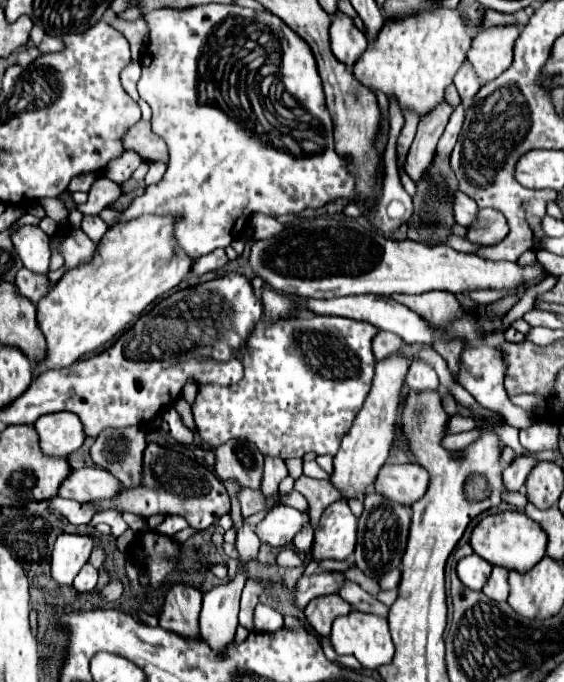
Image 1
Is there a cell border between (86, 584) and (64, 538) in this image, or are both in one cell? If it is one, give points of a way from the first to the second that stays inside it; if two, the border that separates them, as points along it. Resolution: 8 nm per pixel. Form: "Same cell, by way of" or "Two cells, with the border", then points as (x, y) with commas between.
Two cells, with the border (71, 587), (74, 583), (74, 580), (77, 578), (79, 571), (81, 571), (81, 569), (88, 562)

